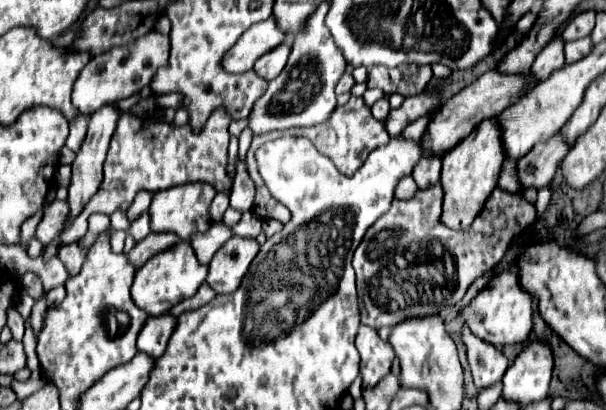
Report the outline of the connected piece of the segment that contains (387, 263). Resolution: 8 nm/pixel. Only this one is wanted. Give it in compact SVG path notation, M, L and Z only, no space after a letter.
M434 185L408 201L394 199L390 211L366 231L354 251L358 299L368 315L362 317L364 325L380 329L410 317L448 317L474 279L498 265L512 239L536 221L534 203L494 189L468 233L456 233L440 225L440 197L440 185Z

